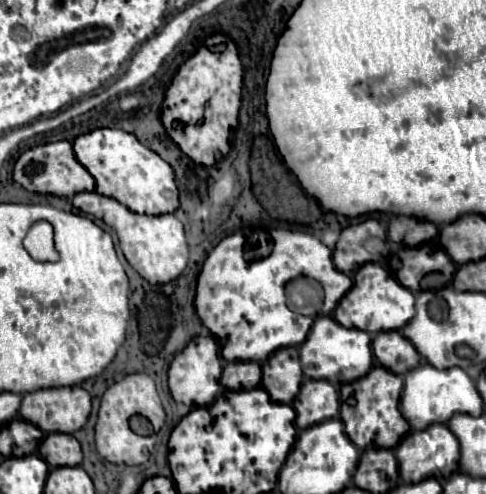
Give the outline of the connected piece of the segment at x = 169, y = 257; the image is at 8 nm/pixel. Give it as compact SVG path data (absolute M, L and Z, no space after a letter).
M80 192L74 196L74 206L86 214L92 214L104 220L118 234L120 248L128 260L128 264L150 284L166 284L182 274L188 264L188 242L186 234L182 236L182 222L174 214L162 216L142 216L130 212L118 200L102 196L98 192Z

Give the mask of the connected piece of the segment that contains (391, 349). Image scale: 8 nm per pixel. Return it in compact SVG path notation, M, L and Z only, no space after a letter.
M396 330L378 332L372 340L372 352L378 364L390 368L394 374L406 374L420 364L416 348Z

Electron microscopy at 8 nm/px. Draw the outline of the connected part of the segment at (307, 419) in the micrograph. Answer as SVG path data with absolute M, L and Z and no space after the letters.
M306 380L292 402L300 430L338 416L338 390L328 380Z

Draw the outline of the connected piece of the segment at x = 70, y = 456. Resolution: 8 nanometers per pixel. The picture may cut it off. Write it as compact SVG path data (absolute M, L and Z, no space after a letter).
M46 434L38 454L50 466L78 466L82 462L80 444L70 434Z

